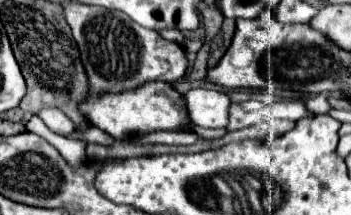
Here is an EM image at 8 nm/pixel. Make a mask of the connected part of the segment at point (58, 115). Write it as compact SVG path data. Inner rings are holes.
M56 108L42 110L38 116L44 120L44 124L46 124L52 132L56 132L56 134L60 134L60 136L68 136L68 134L72 134L74 128L76 128L76 126L72 124L72 120L66 118L66 114L60 112L60 110L56 110Z

